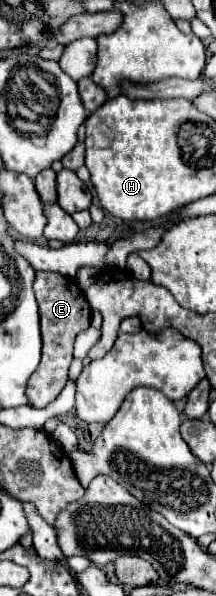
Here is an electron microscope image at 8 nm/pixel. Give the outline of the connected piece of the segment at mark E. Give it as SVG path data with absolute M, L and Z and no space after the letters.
M36 272L34 282L36 300L40 306L40 326L42 326L42 360L28 378L26 394L30 402L36 408L48 406L48 402L54 402L60 394L60 386L66 386L68 366L72 362L72 346L78 332L86 330L90 326L90 306L86 302L86 320L84 320L84 292L76 286L72 278L64 278L62 274L52 272Z

